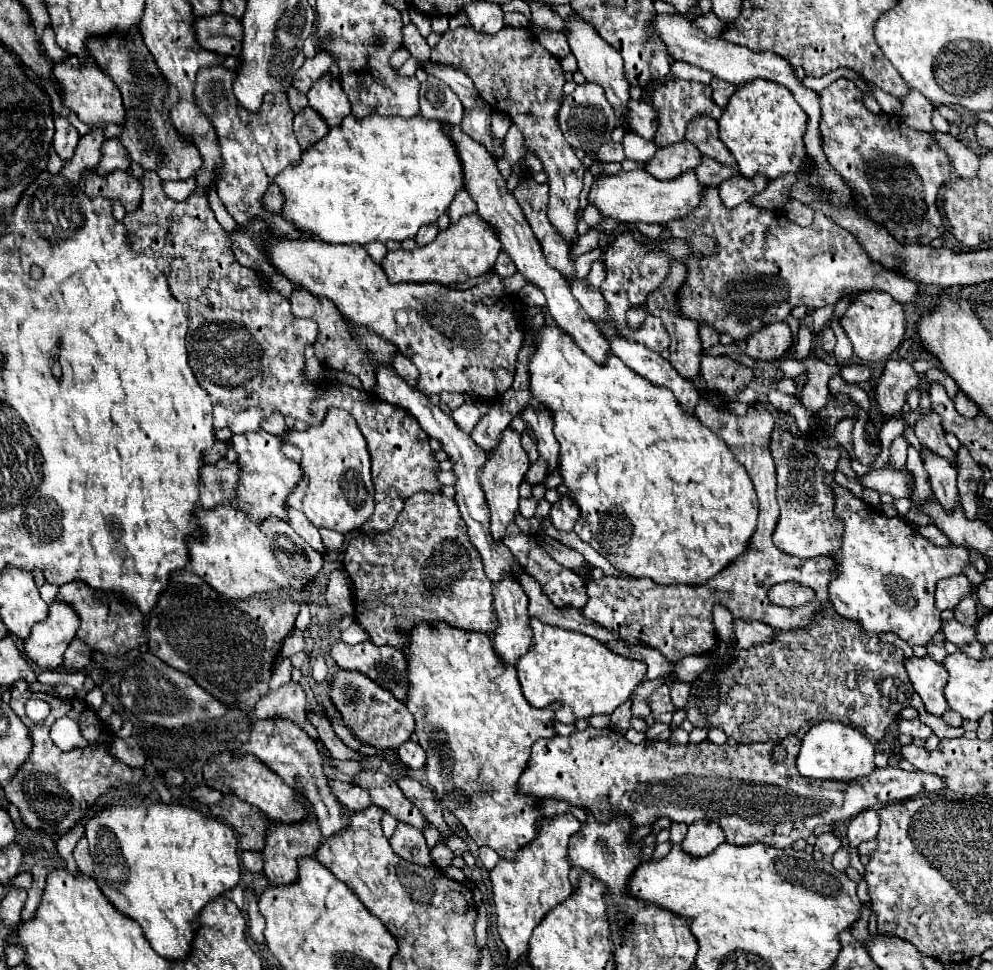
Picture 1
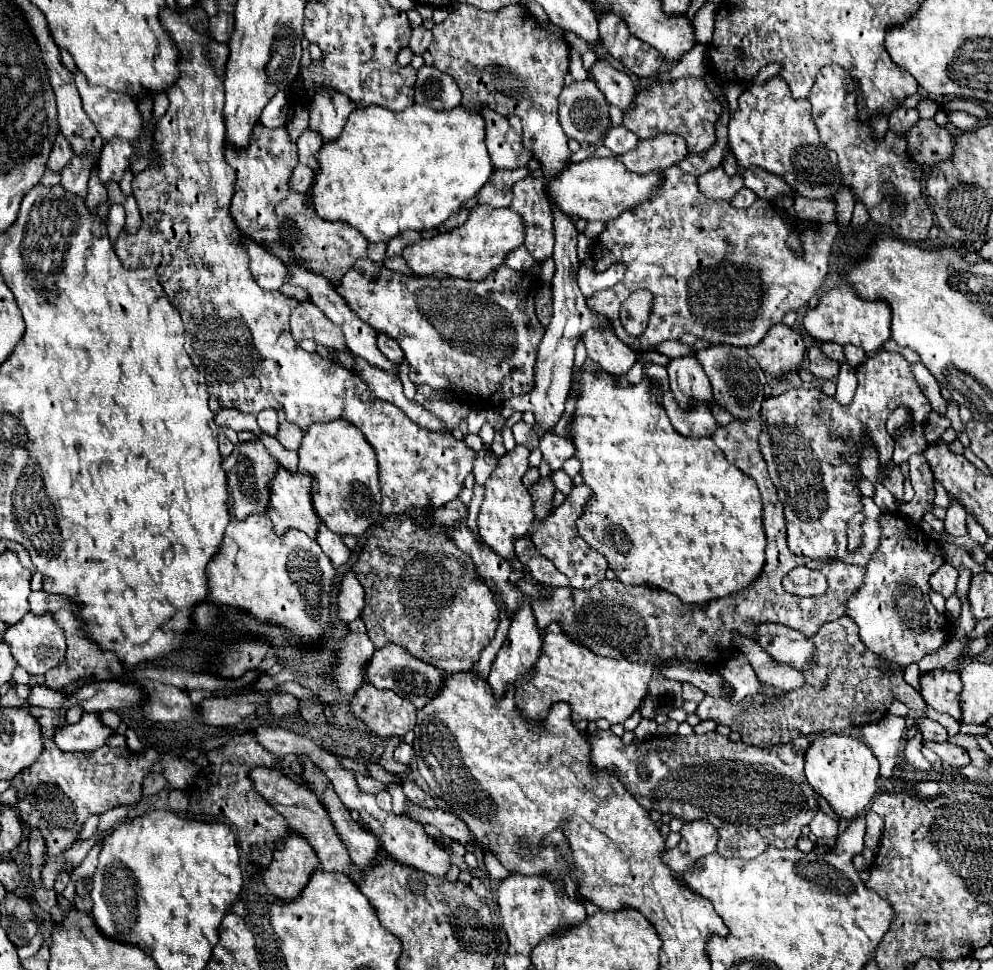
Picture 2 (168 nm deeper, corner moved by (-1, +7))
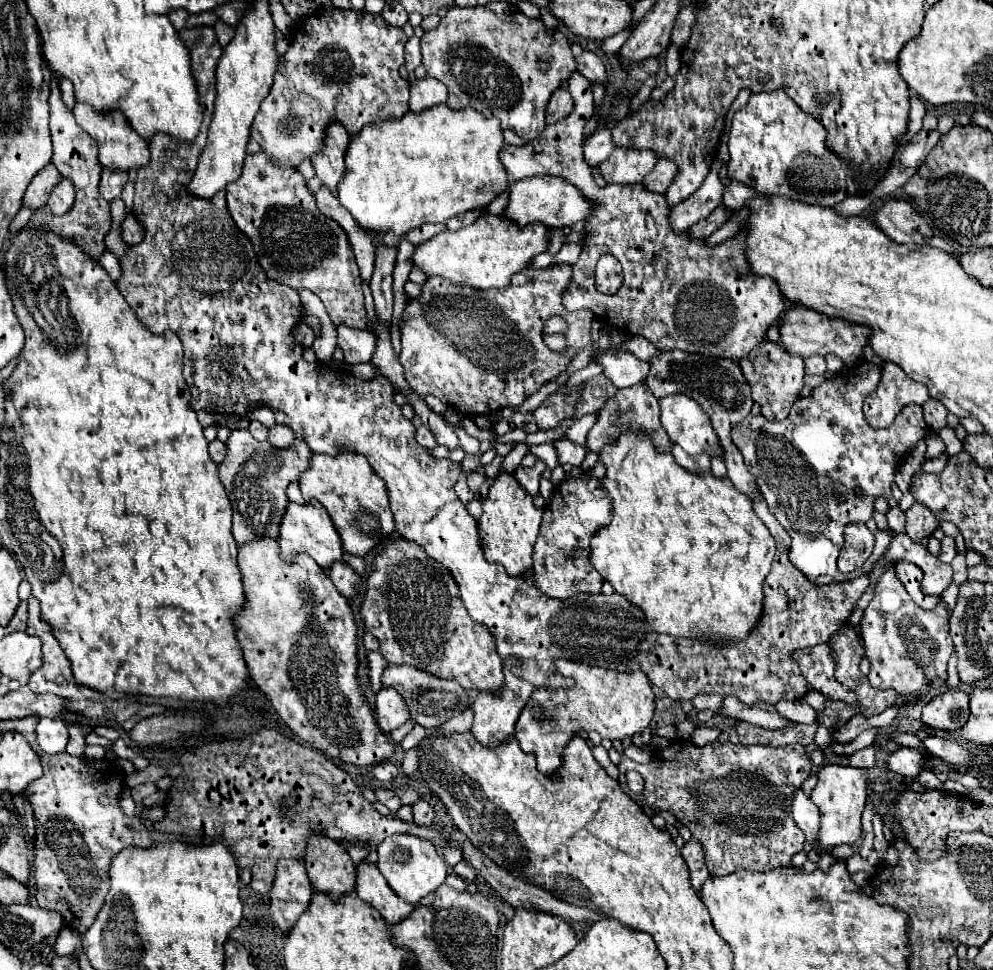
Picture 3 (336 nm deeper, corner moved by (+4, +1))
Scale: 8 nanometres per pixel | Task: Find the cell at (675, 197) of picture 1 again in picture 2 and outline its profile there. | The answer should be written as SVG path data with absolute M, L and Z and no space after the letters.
M591 157L581 163L567 165L559 175L555 175L547 187L547 197L559 207L565 215L577 215L585 221L611 221L619 217L627 207L635 207L635 203L641 203L651 191L657 191L661 183L661 175L657 171L647 175L637 175L625 171L623 163L619 159L599 159Z

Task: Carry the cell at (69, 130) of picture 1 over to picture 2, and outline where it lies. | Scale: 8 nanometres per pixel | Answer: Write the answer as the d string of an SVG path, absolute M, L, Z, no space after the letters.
M57 135L55 147L47 159L47 169L61 173L61 169L71 161L71 147L67 147L67 139L63 135Z

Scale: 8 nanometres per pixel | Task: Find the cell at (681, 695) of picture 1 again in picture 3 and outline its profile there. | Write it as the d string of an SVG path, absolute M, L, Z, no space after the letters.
M700 695L692 699L692 705L696 711L704 711L704 709L712 709L712 711L720 711L722 705L722 697L720 695Z

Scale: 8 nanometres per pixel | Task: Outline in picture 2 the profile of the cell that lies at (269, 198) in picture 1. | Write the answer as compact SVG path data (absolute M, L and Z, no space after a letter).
M299 163L291 175L291 189L299 191L299 193L307 193L313 187L313 181L315 181L313 169Z

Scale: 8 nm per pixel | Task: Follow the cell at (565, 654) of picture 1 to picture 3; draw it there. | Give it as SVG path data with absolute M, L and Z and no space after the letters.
M554 661L554 667L562 677L572 677L574 685L570 689L544 689L534 695L534 699L522 709L518 721L516 721L516 739L522 745L522 749L536 755L538 769L542 773L554 773L562 765L562 749L570 741L570 737L578 731L598 731L602 737L608 739L624 739L628 735L634 735L636 731L642 731L650 725L654 715L654 693L650 687L650 681L640 671L634 673L618 673L614 669L602 669L578 661Z

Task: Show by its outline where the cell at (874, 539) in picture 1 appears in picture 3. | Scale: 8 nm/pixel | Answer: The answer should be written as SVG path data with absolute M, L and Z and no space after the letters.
M884 561L884 573L860 621L860 637L864 641L866 659L870 661L870 685L874 689L894 689L906 697L920 691L924 685L942 687L946 683L948 659L954 651L948 617L950 613L944 603L938 603L934 611L920 609L898 579L896 561Z

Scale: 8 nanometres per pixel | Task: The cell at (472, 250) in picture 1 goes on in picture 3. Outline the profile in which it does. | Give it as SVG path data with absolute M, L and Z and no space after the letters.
M484 215L476 223L458 231L444 231L414 249L412 261L428 277L438 275L454 283L476 289L492 289L510 285L510 277L526 267L532 257L548 249L546 225L514 225L502 215Z

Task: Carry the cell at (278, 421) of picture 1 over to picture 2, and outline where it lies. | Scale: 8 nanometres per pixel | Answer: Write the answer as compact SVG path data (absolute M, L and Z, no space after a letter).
M265 409L257 415L257 421L259 421L259 427L269 435L269 437L275 437L277 435L277 413L275 409Z

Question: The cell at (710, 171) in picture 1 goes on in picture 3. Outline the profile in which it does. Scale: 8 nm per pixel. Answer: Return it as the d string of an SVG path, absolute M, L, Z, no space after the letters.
M658 161L654 171L650 175L646 175L644 185L650 191L666 193L666 185L670 185L672 179L674 179L674 165L672 165L672 161Z

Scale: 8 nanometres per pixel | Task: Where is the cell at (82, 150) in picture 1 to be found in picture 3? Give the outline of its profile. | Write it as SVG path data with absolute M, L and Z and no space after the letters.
M62 179L60 185L50 193L48 207L52 209L54 215L64 215L74 205L74 195L76 195L74 185L68 179Z

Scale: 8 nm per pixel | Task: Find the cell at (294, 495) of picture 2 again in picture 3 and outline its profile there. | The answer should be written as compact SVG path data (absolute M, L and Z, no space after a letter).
M308 501L308 503L294 503L286 505L286 513L282 517L282 525L278 531L278 545L284 561L290 561L294 553L308 553L322 569L328 569L334 561L342 559L342 543L340 537L326 513L326 509L318 501Z

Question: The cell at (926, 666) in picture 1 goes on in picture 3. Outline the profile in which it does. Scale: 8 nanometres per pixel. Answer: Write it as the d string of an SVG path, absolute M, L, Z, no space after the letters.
M948 689L934 695L922 709L922 723L932 729L960 731L968 719L968 695L962 689Z

